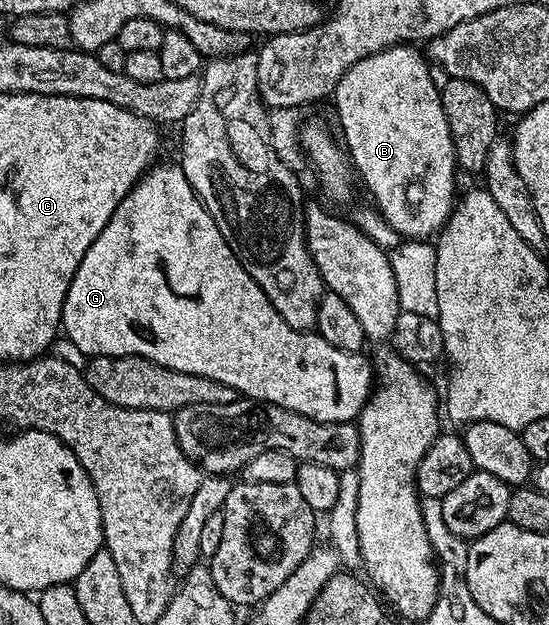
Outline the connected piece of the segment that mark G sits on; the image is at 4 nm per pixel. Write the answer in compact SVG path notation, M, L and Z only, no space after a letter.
M176 162L161 163L149 168L141 180L127 193L123 201L111 213L111 221L103 225L103 233L95 237L91 249L83 257L71 285L67 289L67 297L63 301L63 313L61 314L61 325L63 335L69 338L83 351L88 357L94 355L138 355L144 359L155 361L167 369L175 369L179 373L191 373L192 375L202 375L208 379L219 381L223 385L231 385L231 389L237 391L238 396L254 400L258 403L274 403L283 409L291 409L303 413L320 423L352 423L361 414L365 403L372 395L375 386L375 367L369 363L361 353L335 349L335 345L327 345L323 337L313 331L296 331L279 317L275 305L259 289L259 285L243 269L239 257L227 245L223 233L219 233L219 225L211 217L209 210L201 204L199 198L193 191L193 186L187 181L183 169Z

